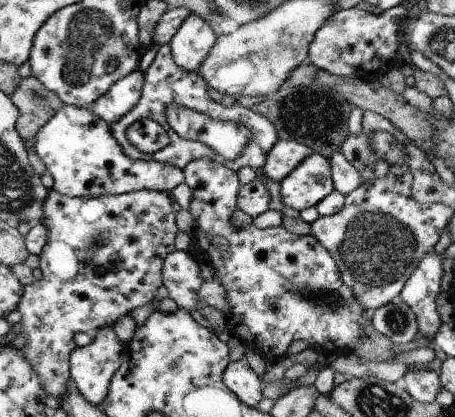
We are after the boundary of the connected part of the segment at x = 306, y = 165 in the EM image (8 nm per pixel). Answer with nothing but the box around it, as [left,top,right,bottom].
[280,151,333,210]

